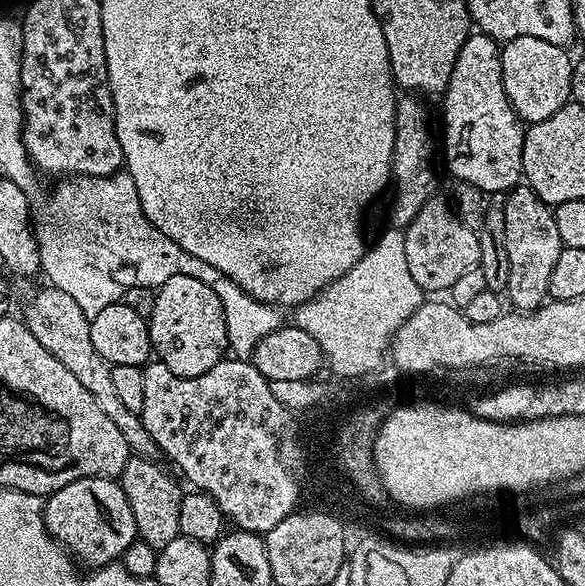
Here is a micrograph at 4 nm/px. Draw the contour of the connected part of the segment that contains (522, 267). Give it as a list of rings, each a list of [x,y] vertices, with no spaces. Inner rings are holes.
[[[518,185],[504,196],[505,228],[507,229],[507,299],[514,303],[518,312],[536,311],[549,299],[549,282],[555,261],[559,261],[562,245],[559,241],[559,229],[555,226],[553,207],[542,201],[527,185]]]

